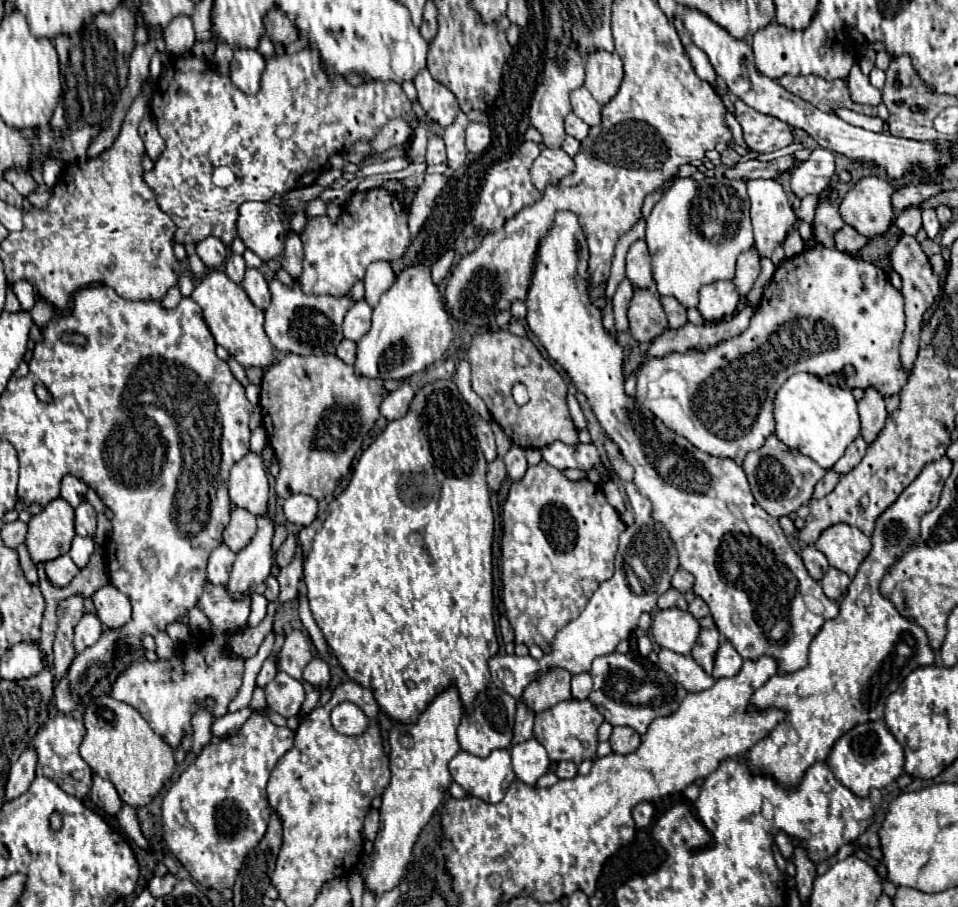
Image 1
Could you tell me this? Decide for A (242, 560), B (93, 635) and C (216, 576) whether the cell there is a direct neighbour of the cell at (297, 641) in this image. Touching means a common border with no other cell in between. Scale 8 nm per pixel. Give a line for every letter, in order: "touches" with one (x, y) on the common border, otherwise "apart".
A: apart
B: apart
C: apart

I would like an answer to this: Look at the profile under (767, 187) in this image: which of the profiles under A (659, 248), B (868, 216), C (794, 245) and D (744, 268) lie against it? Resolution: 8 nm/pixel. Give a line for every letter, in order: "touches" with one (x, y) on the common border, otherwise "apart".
A: touches (749, 213)
B: apart
C: touches (787, 235)
D: touches (758, 251)

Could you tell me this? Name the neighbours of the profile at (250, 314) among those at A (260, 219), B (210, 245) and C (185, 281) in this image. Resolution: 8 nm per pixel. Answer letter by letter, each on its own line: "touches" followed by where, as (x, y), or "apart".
A: apart
B: touches (215, 267)
C: touches (194, 287)

